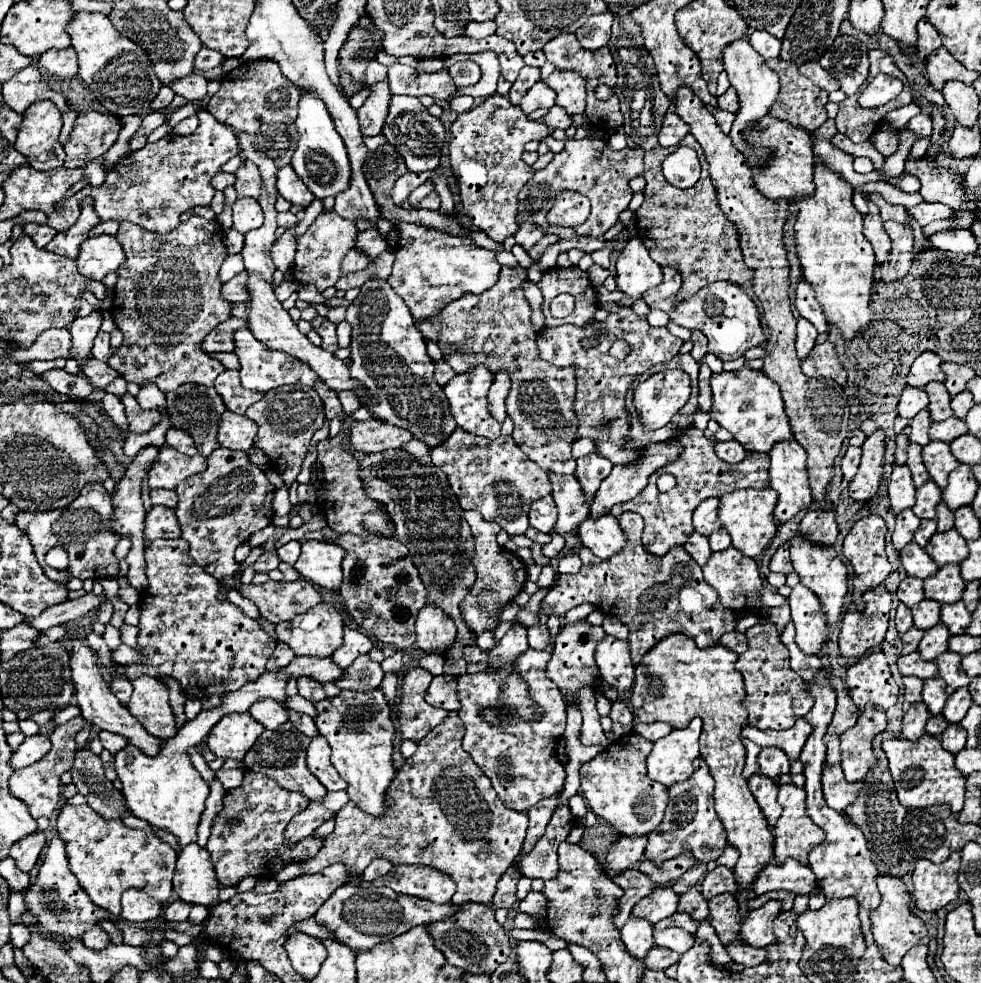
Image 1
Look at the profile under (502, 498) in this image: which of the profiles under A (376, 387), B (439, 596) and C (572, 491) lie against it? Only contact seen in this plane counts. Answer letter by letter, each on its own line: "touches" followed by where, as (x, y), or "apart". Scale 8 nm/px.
A: touches (444, 440)
B: touches (447, 480)
C: touches (551, 483)

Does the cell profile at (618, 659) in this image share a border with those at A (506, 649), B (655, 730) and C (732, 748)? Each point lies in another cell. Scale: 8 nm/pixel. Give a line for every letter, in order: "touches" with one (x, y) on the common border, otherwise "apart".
A: apart
B: apart
C: touches (634, 677)

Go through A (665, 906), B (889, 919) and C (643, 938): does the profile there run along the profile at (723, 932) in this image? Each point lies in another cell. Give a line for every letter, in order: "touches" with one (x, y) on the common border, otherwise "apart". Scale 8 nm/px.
A: apart
B: apart
C: apart

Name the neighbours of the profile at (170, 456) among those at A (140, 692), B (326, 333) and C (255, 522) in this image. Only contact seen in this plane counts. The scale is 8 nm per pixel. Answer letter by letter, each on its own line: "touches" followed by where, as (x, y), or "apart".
A: apart
B: apart
C: touches (194, 474)

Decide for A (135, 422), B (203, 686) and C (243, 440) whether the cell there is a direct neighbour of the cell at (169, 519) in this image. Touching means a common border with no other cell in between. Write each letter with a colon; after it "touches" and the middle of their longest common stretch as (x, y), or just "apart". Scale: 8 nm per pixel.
A: apart
B: touches (162, 538)
C: apart

